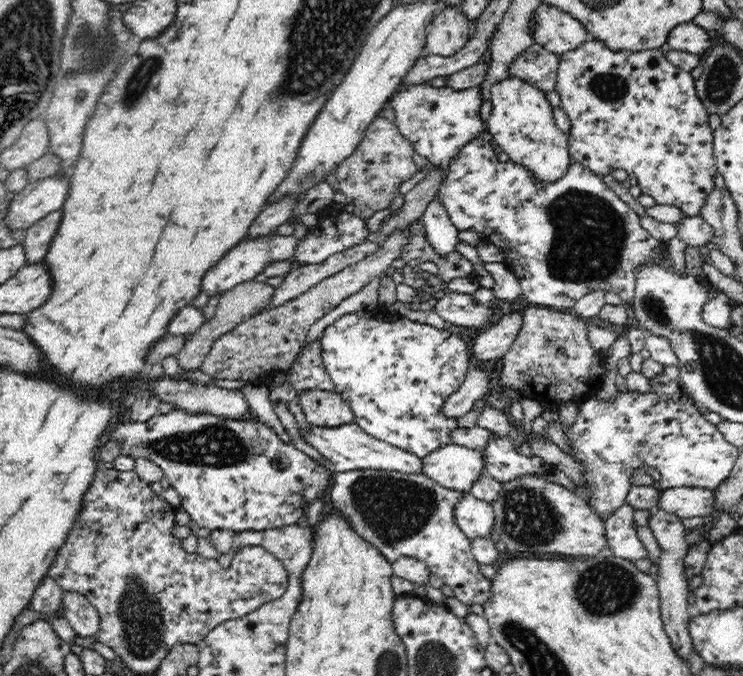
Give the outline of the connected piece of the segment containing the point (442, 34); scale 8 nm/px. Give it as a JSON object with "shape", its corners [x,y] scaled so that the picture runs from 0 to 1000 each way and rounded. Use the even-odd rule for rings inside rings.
{"shape":[[[598,13],[583,25],[572,53],[572,72],[577,81],[614,83],[631,62],[633,41],[619,13]]]}

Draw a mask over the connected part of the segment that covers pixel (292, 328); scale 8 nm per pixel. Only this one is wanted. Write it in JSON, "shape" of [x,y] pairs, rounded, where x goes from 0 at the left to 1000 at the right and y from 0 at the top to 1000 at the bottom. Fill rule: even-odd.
{"shape":[[[546,331],[544,337],[533,337],[530,343],[514,349],[506,370],[485,388],[472,391],[458,402],[437,411],[385,450],[319,479],[310,491],[288,503],[280,527],[269,540],[269,547],[283,552],[283,556],[288,559],[331,565],[345,562],[347,556],[358,550],[369,553],[374,549],[388,550],[408,515],[417,482],[452,456],[471,435],[482,432],[506,408],[524,399],[528,388],[540,382],[542,367],[550,359],[557,345],[553,340],[553,331]]]}

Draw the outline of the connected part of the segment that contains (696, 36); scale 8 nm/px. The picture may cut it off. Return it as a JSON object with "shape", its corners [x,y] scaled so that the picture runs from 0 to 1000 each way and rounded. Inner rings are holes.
{"shape":[[[929,31],[904,41],[896,64],[904,74],[942,81],[958,70],[958,53],[961,50]]]}

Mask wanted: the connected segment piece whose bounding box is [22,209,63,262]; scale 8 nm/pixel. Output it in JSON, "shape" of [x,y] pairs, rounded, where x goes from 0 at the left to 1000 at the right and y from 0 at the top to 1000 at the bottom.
{"shape":[[[78,311],[63,317],[35,339],[35,351],[30,365],[34,370],[36,388],[54,388],[61,385],[67,359],[77,345],[85,324],[85,312]]]}

